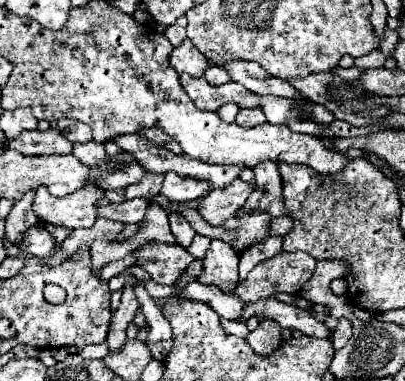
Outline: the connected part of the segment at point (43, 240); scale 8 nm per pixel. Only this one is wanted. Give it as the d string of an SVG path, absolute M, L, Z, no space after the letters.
M35 224L31 230L27 230L25 240L19 246L39 258L49 258L55 252L55 238L47 234L47 228L43 228L43 224Z

